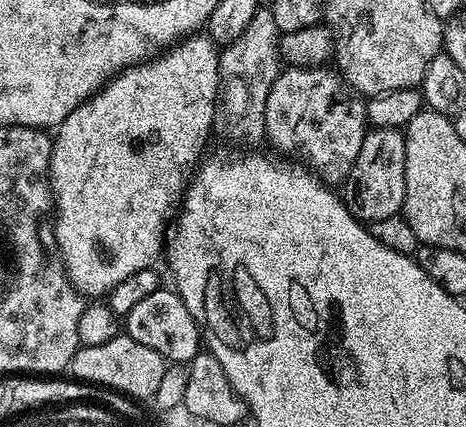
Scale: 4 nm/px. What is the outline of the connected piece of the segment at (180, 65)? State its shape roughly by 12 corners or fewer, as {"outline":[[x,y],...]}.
{"outline":[[189,34],[57,125],[49,182],[89,298],[162,255],[219,112]]}

